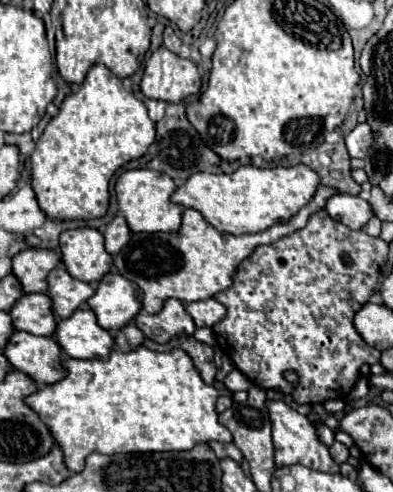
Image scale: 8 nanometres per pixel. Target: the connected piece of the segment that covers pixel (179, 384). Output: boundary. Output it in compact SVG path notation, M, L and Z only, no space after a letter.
M145 346L131 352L113 348L109 360L63 358L61 366L67 370L67 376L51 386L41 386L35 394L25 398L25 404L37 412L43 424L47 424L53 440L63 452L65 466L71 472L81 472L85 468L85 458L93 452L173 452L191 450L197 442L233 442L231 432L217 420L215 402L219 398L219 390L201 380L193 360L181 348L173 348L169 352L153 352Z

